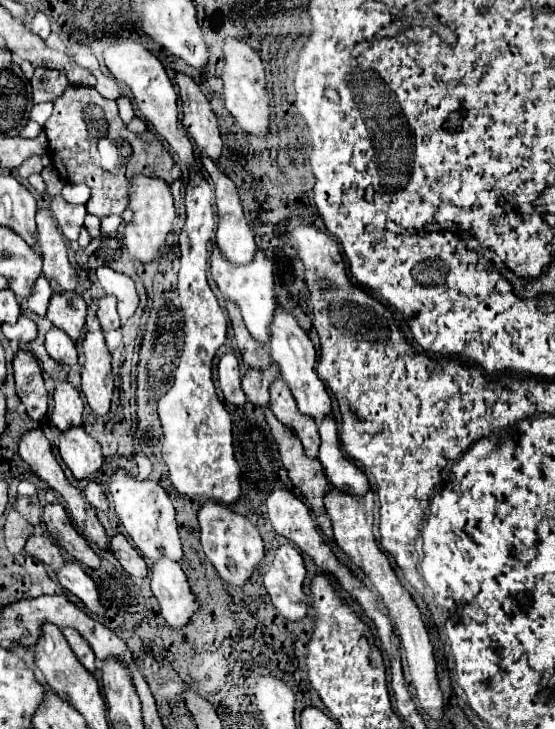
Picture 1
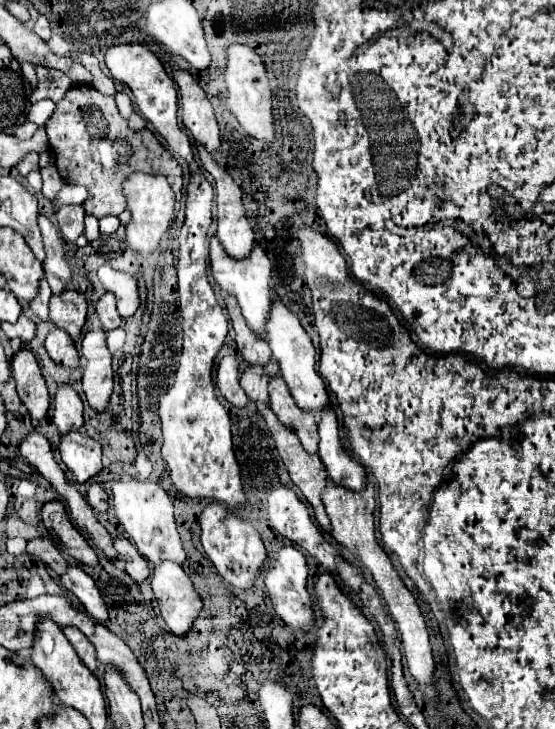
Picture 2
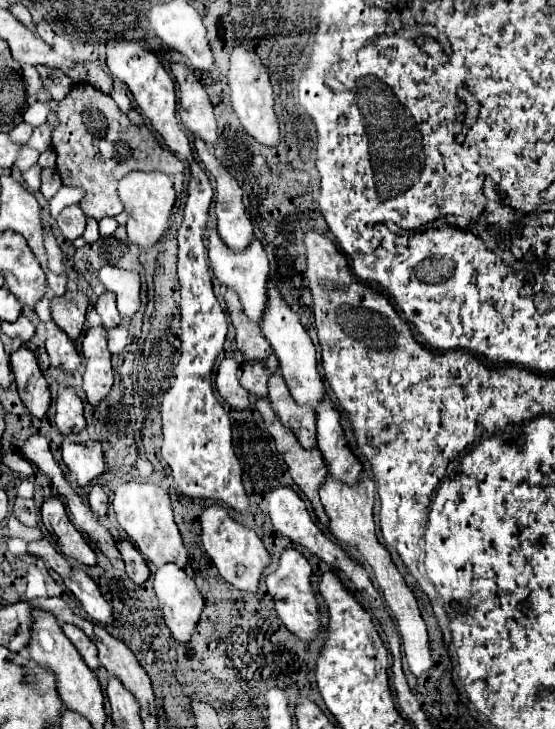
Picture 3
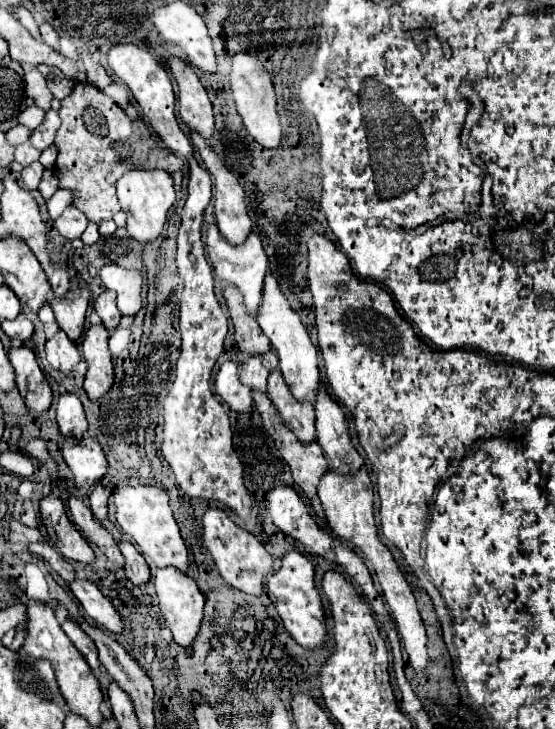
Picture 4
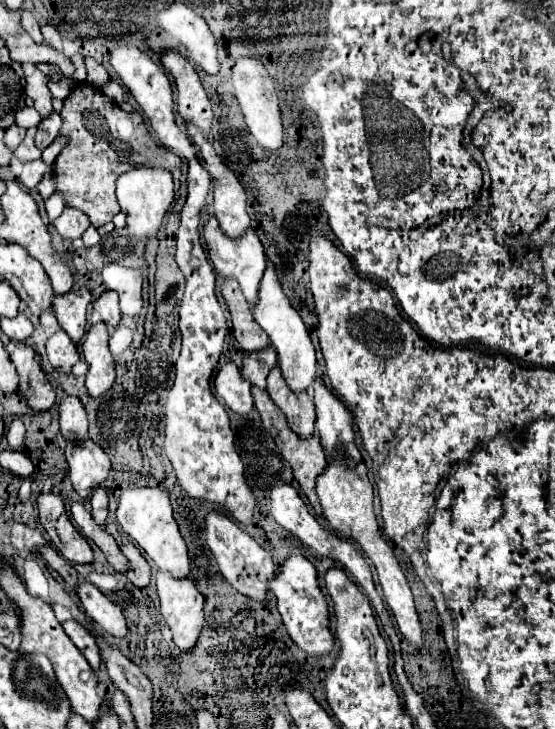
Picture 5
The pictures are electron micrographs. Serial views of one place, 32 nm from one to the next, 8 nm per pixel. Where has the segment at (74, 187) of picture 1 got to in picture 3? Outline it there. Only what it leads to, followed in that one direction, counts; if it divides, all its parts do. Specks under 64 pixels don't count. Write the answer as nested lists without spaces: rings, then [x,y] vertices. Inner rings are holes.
[[[62,186],[62,188],[54,194],[54,198],[48,202],[48,204],[50,204],[50,214],[52,214],[52,218],[56,218],[62,208],[66,208],[66,206],[70,206],[70,204],[76,204],[76,200],[78,200],[80,196],[82,196],[82,190],[80,190],[80,188],[76,190],[76,188]]]

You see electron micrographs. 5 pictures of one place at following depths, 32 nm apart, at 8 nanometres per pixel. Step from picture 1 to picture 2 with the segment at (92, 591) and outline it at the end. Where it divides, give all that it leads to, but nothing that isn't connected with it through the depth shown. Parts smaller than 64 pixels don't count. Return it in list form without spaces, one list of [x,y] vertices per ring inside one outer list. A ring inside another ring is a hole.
[[[70,566],[66,574],[62,574],[62,586],[70,590],[84,606],[88,616],[92,616],[96,622],[106,622],[108,620],[108,606],[102,600],[98,586],[94,580],[78,566]]]

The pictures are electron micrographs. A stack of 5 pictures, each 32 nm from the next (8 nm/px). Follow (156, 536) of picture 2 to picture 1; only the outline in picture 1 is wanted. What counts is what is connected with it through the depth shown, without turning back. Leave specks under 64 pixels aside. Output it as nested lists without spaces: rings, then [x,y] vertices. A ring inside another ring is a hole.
[[[118,468],[112,474],[108,486],[110,486],[110,494],[114,498],[116,514],[128,534],[127,538],[134,542],[138,552],[152,562],[156,562],[160,558],[170,558],[170,560],[182,562],[184,552],[182,552],[182,542],[180,542],[180,536],[176,530],[174,506],[166,494],[166,490],[158,482],[138,480],[134,476],[128,476],[126,470],[122,470],[122,468]]]

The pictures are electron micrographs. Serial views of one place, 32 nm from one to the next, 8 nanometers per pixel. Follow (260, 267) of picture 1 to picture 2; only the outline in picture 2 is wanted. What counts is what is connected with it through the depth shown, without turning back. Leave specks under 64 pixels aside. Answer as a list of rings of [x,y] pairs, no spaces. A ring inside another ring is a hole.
[[[212,236],[210,238],[210,270],[212,270],[212,276],[214,280],[218,282],[218,286],[236,296],[240,308],[242,308],[242,314],[248,322],[248,326],[252,326],[252,330],[260,336],[264,336],[264,324],[268,320],[268,312],[270,312],[270,304],[272,304],[272,264],[264,252],[264,248],[254,242],[254,248],[252,248],[252,254],[240,262],[236,262],[236,258],[228,258],[228,254],[224,254],[224,248],[220,246],[218,238]]]

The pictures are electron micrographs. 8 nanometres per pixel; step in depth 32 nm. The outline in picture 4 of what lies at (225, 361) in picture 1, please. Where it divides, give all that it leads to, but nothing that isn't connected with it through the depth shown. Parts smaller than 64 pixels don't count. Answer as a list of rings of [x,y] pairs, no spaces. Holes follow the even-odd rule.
[[[224,362],[216,376],[216,392],[234,412],[250,412],[252,410],[252,390],[240,382],[238,366],[234,362]]]

